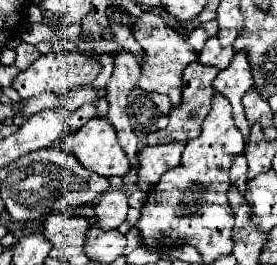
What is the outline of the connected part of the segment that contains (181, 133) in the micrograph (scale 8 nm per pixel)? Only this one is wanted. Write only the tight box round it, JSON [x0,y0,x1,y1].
[147,63,217,145]

